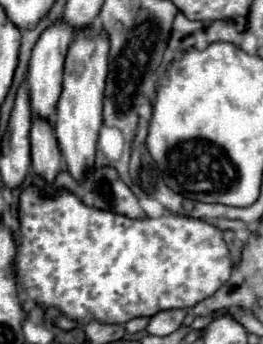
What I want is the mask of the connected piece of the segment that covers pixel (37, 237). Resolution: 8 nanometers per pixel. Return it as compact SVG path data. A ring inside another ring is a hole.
M34 186L26 188L20 196L20 234L18 234L18 254L16 254L16 276L22 280L24 290L28 296L40 304L40 306L56 306L60 308L68 318L80 320L82 324L88 324L90 320L100 320L100 322L110 322L110 324L126 324L132 318L138 316L154 316L162 310L172 310L172 308L192 308L200 300L212 296L226 280L228 280L228 264L232 270L232 258L228 262L228 246L222 238L222 230L206 224L204 220L188 218L188 216L176 216L176 214L164 214L162 218L142 218L142 220L130 220L120 214L112 214L108 210L96 210L84 206L74 194L70 192L60 192L54 198L42 198Z

